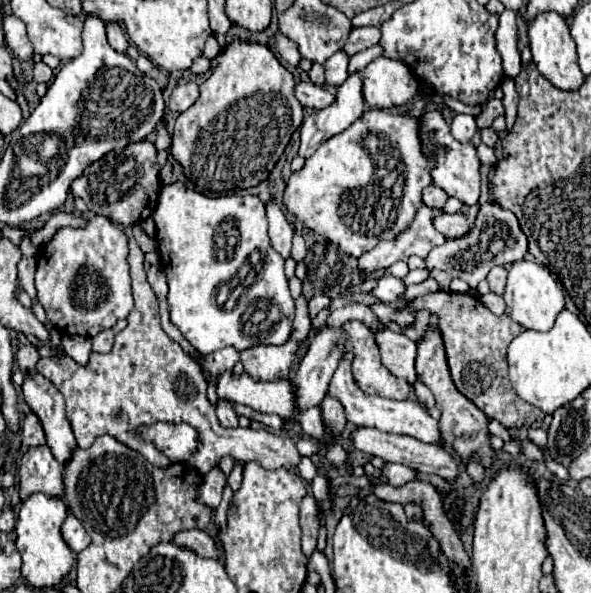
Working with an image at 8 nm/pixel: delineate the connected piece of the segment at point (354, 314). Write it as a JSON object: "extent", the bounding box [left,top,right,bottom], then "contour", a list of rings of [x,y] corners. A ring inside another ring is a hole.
{"extent":[328,303,388,333],"contour":[[[364,303],[336,309],[336,311],[328,317],[328,323],[330,323],[330,325],[340,325],[340,323],[346,323],[346,321],[360,321],[360,323],[366,325],[372,333],[388,329],[384,323],[378,321],[378,317],[372,313],[372,309],[370,309],[368,305],[364,305]]]}

